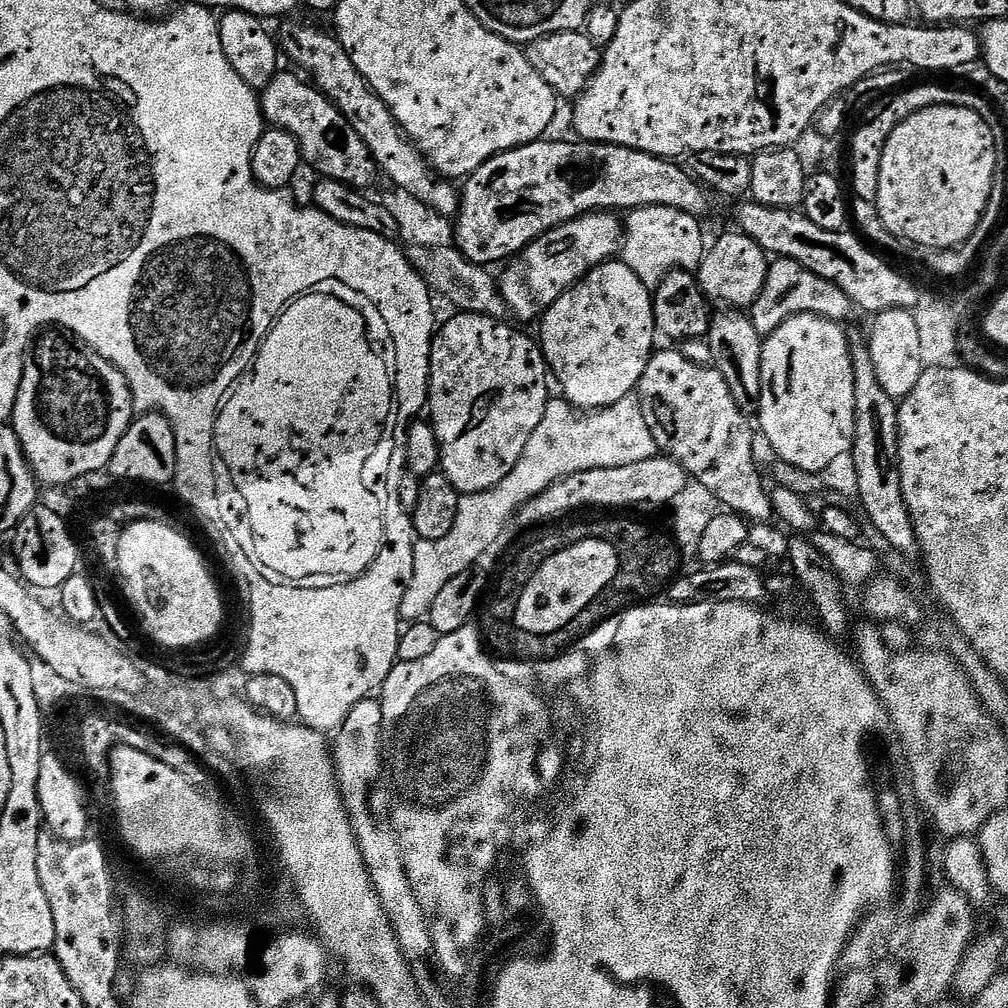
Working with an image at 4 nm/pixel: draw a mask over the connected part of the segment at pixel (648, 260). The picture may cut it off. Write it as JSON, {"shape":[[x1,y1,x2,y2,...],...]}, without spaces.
{"shape":[[666,206,633,208,627,216,623,221,624,239,618,256,650,290,655,290,666,274,677,270,696,270,699,266,704,256,704,232,697,217]]}

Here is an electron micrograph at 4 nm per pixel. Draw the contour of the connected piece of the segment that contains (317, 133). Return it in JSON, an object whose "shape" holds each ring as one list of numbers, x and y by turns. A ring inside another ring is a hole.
{"shape":[[277,71,275,78,262,89,259,102,265,121,271,127,294,134,303,163,321,172,321,177,336,180,353,189,368,190,378,177,378,169,370,150,366,150,366,142,354,134,354,126,346,122,346,118,319,88,307,79,299,80,295,71,284,71]]}

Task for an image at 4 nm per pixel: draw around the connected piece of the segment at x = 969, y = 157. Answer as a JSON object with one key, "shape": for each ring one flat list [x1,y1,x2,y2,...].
{"shape":[[934,106,926,110,918,110,918,114,910,114,910,118,906,118,906,122,902,122,894,130,894,134,890,134,890,142,886,142,886,150,882,150,882,166,878,178,878,198,875,205,880,212,886,230,890,230,890,234,894,234,901,242,908,243,909,240,912,244,921,244,921,249,924,250,930,247,952,247,970,238,974,234,975,228,980,225,983,212,987,208,987,202,992,193,992,182,996,179,997,163,998,153,994,142,994,134,990,134,990,126,986,126,986,122,982,118,978,118,978,114,974,114,974,110,966,110,958,106]]}

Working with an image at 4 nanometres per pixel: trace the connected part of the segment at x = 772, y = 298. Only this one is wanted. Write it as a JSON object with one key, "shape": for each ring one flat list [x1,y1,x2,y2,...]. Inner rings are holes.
{"shape":[[776,258,771,261,766,270,766,282,762,282,762,290,750,309,750,317,754,329,760,336,766,338,782,322,794,318,798,314,814,314,827,320,845,322,854,313,852,299,845,292,838,290,834,282,826,282,826,278,818,278,806,266,794,262,790,258]]}

